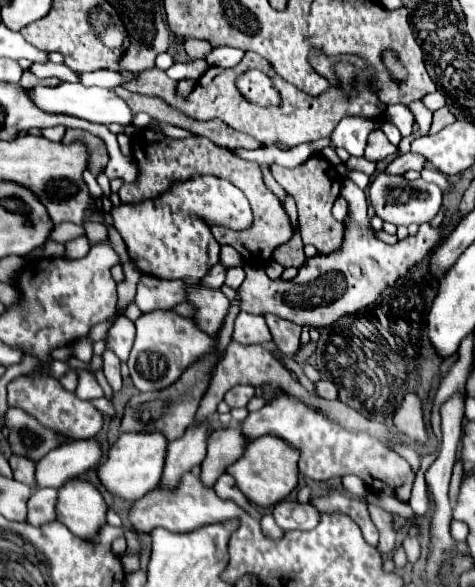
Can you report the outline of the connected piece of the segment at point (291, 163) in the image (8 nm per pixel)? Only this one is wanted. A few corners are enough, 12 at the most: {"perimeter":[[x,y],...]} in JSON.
{"perimeter":[[331,138],[302,143],[283,151],[273,146],[233,153],[263,165],[295,168],[331,145]]}

